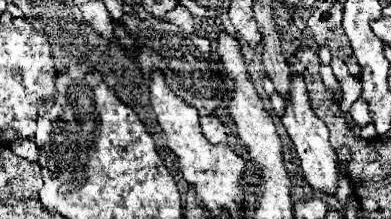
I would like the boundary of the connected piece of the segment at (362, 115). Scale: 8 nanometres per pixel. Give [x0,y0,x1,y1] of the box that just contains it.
[350,97,372,127]

